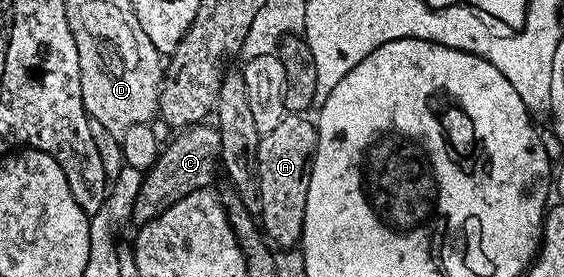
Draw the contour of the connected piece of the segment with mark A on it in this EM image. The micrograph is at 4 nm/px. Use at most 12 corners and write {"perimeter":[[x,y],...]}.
{"perimeter":[[284,113],[259,139],[261,229],[300,245],[319,132]]}

